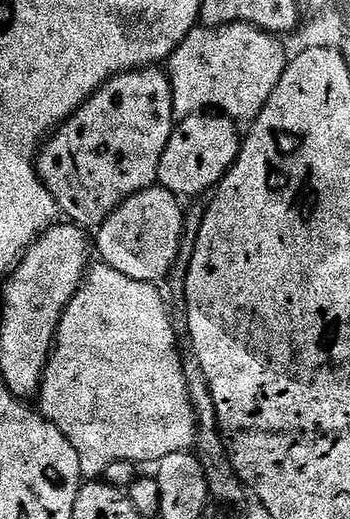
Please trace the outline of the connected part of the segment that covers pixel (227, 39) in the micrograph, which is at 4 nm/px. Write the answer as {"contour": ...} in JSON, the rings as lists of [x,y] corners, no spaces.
{"contour":[[[237,22],[231,26],[215,26],[213,28],[196,28],[176,48],[176,52],[168,59],[170,83],[174,86],[174,112],[179,119],[199,112],[228,112],[235,120],[253,120],[268,104],[268,96],[280,84],[280,76],[284,76],[288,53],[282,47],[283,39],[267,32],[257,30],[254,26],[246,26]]]}

